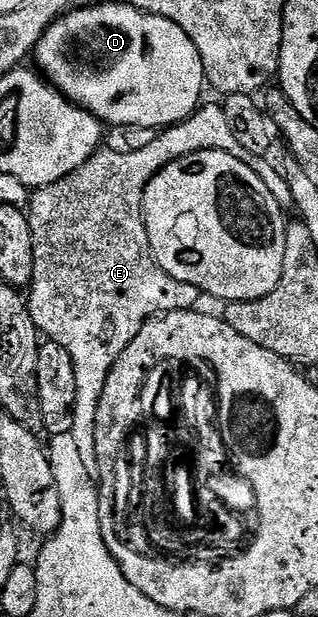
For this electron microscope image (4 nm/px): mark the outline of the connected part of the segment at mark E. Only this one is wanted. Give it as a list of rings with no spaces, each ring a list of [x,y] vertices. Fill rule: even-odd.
[[[204,103],[202,106],[196,108],[181,123],[172,124],[162,129],[159,137],[153,142],[149,142],[149,146],[145,146],[145,150],[133,150],[133,154],[117,154],[116,152],[100,150],[94,156],[87,159],[85,166],[73,170],[73,174],[69,174],[65,178],[61,178],[44,188],[36,188],[29,196],[29,219],[31,221],[31,229],[33,230],[33,278],[31,279],[29,289],[29,303],[33,322],[39,327],[40,333],[47,340],[57,342],[61,346],[66,346],[67,342],[61,338],[61,310],[69,310],[69,294],[83,294],[83,366],[73,366],[73,371],[77,374],[77,406],[73,414],[71,437],[73,438],[73,442],[77,442],[77,447],[81,458],[85,461],[85,466],[92,470],[95,470],[98,466],[97,452],[94,450],[94,420],[97,418],[98,403],[101,401],[101,394],[105,389],[106,378],[108,378],[111,371],[115,368],[115,363],[119,361],[119,355],[127,349],[129,342],[133,342],[133,338],[137,338],[141,326],[147,323],[148,320],[156,316],[161,316],[164,312],[186,312],[194,309],[200,293],[197,286],[189,286],[189,282],[177,282],[177,278],[173,278],[165,270],[161,270],[161,266],[155,260],[155,255],[151,252],[149,234],[145,226],[145,218],[143,217],[143,195],[149,186],[149,182],[169,162],[180,160],[182,156],[188,156],[191,152],[200,152],[201,150],[221,150],[222,152],[233,154],[233,158],[245,162],[245,166],[249,166],[249,170],[253,170],[257,174],[257,178],[261,178],[261,182],[265,182],[265,186],[269,186],[269,194],[273,194],[273,198],[277,198],[277,202],[284,210],[294,209],[295,206],[293,193],[289,191],[289,182],[283,177],[283,173],[279,171],[278,167],[272,161],[270,164],[270,159],[267,156],[252,154],[251,151],[245,150],[245,146],[241,146],[241,142],[237,142],[237,138],[233,135],[233,130],[229,127],[228,120],[225,119],[222,107],[218,103],[206,104]]]

